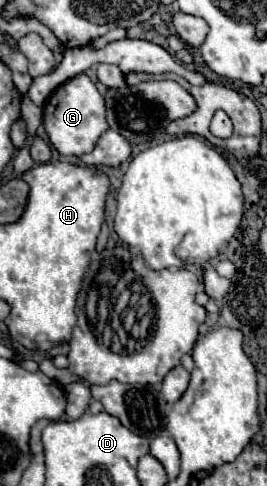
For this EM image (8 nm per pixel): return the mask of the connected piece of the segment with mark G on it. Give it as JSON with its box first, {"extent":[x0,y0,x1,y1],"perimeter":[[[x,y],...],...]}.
{"extent":[43,75,109,157],"perimeter":[[[75,75],[73,79],[65,81],[53,95],[47,99],[43,107],[43,125],[49,135],[51,145],[67,157],[79,157],[83,153],[91,153],[97,145],[97,139],[109,129],[105,121],[105,101],[103,95],[97,91],[95,83],[85,75]]]}

